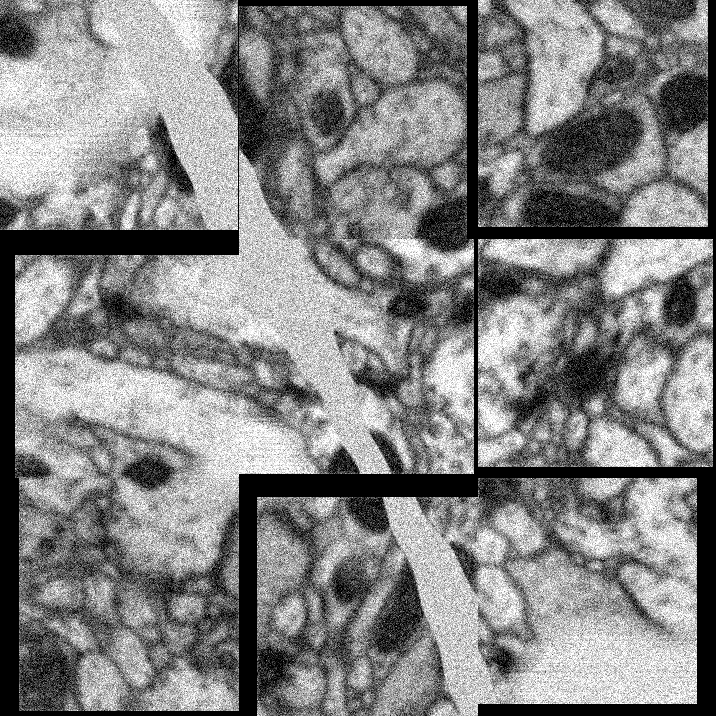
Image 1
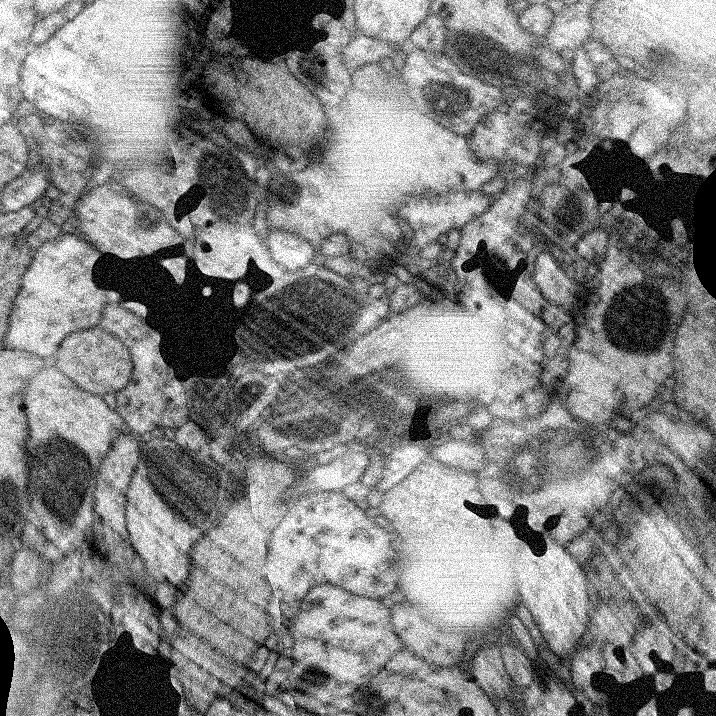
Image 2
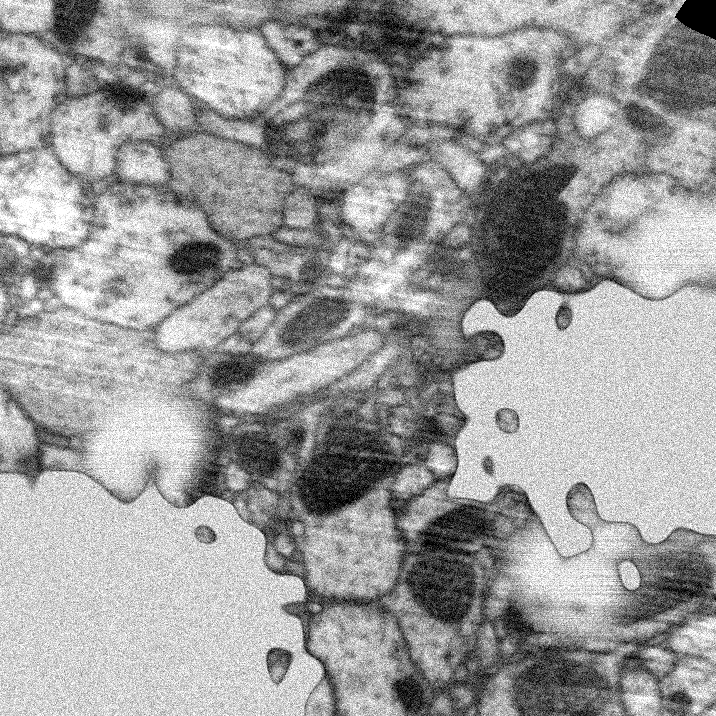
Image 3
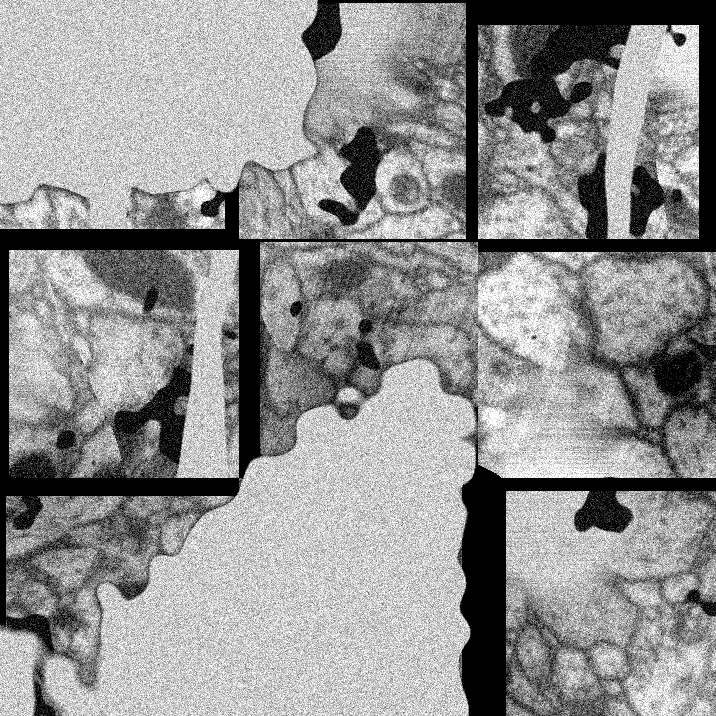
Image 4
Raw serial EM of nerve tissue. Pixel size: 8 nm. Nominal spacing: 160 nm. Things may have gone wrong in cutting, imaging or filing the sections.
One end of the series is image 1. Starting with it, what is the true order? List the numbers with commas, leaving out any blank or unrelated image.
1, 4, 3, 2

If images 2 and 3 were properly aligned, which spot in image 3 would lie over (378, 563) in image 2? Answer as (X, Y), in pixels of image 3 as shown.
(140, 202)

